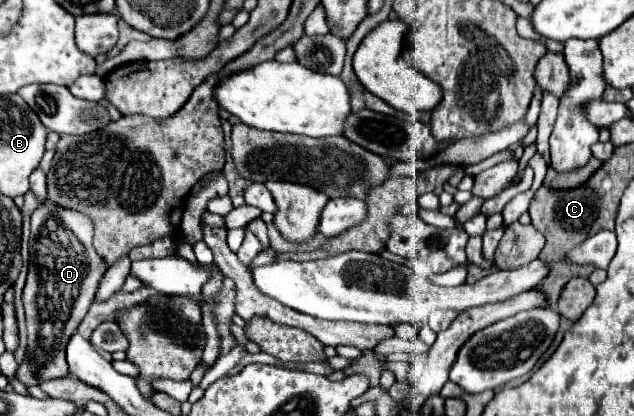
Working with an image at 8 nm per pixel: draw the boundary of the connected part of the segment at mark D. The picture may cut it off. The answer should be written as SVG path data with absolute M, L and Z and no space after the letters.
M49 199L31 215L31 263L23 289L29 345L27 357L17 369L17 379L25 387L37 385L45 379L65 377L69 373L65 361L67 339L87 315L99 281L109 269L109 265L103 265L103 259L93 249L93 231L95 225L87 219L87 215L75 213L75 209L63 209Z

